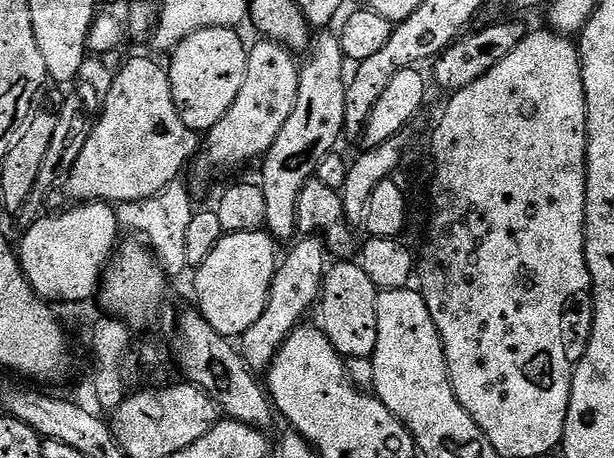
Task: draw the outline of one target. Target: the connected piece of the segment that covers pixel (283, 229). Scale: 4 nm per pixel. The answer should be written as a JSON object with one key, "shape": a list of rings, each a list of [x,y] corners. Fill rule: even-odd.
{"shape":[[[328,29],[321,30],[313,38],[306,58],[308,60],[303,60],[300,68],[298,101],[294,105],[294,113],[286,117],[282,133],[274,137],[274,145],[270,145],[259,164],[261,167],[258,182],[262,193],[266,193],[264,227],[277,241],[292,241],[297,238],[298,193],[302,193],[309,181],[316,178],[316,170],[318,165],[322,165],[322,157],[333,154],[337,150],[336,142],[344,135],[348,85],[346,71],[344,75],[346,60],[339,34]]]}

